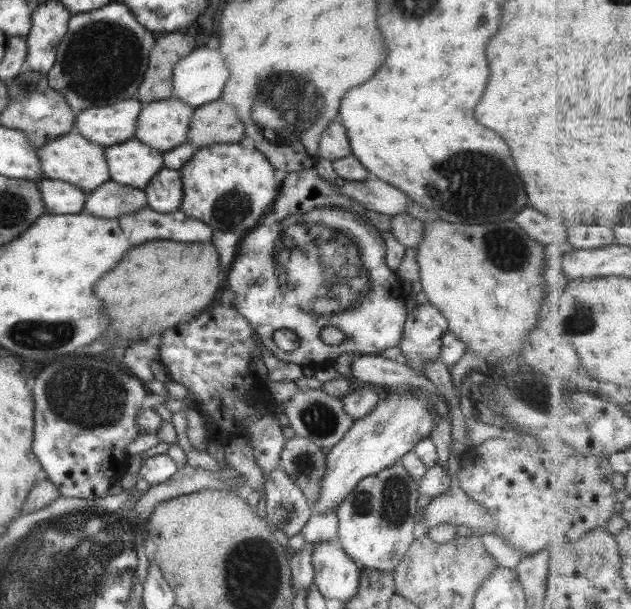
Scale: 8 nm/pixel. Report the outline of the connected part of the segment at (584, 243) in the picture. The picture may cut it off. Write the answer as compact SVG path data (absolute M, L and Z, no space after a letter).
M583 223L568 227L567 248L599 249L612 243L615 243L614 228Z

